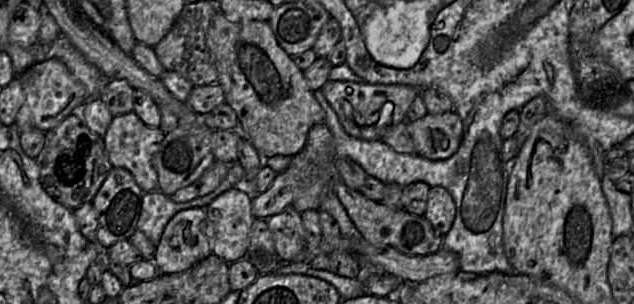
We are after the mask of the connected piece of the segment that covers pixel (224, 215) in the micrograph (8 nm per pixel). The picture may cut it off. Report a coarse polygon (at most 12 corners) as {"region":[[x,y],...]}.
{"region":[[235,186],[204,208],[214,223],[212,253],[247,258],[256,219],[251,196]]}

